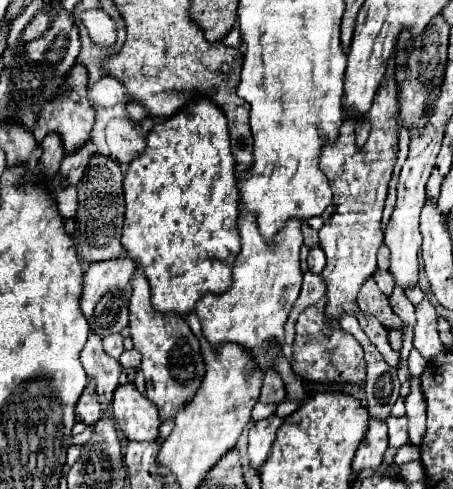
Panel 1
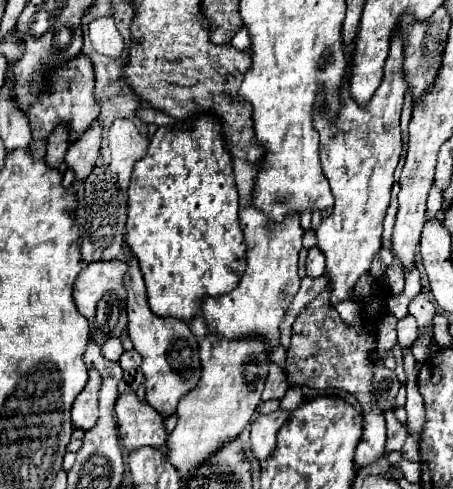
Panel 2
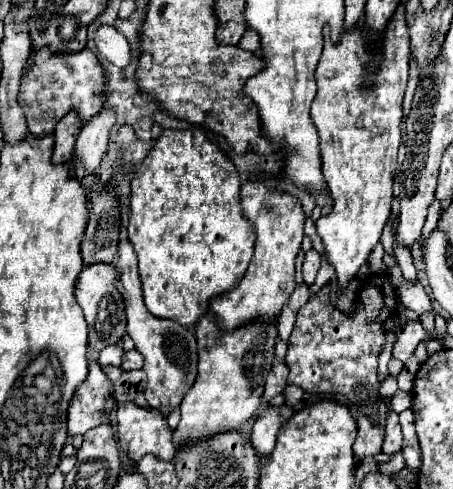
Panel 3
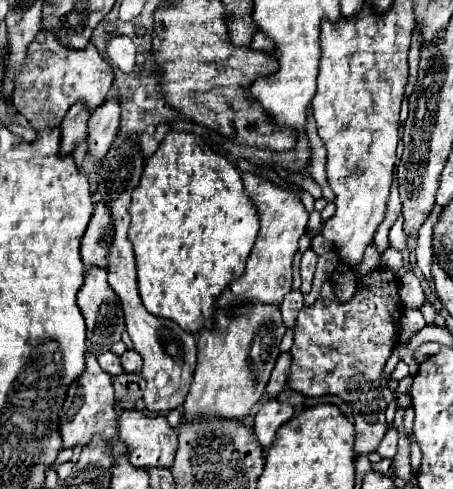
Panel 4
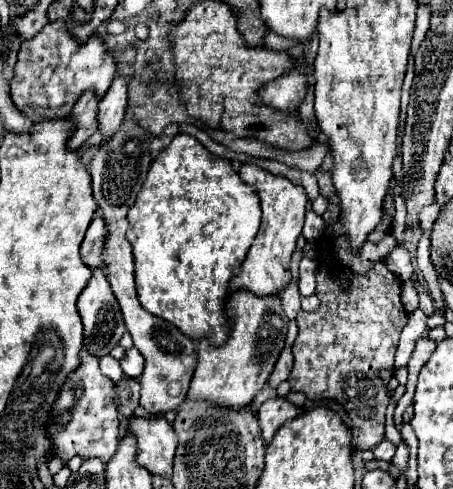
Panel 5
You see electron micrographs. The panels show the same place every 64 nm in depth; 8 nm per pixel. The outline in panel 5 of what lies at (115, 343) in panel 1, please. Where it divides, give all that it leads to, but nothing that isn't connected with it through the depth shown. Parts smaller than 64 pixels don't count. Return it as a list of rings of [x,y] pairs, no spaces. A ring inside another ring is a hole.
[[[110,354],[108,356],[102,356],[100,358],[100,370],[104,376],[108,376],[112,382],[118,382],[124,374],[122,374],[122,368],[120,368],[120,362],[116,358],[112,358]]]

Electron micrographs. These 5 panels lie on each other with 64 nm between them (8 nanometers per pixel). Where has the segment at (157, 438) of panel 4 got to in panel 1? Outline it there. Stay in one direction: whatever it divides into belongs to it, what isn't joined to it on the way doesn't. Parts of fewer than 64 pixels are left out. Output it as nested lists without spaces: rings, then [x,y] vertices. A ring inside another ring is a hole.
[[[132,382],[122,384],[114,392],[112,410],[118,426],[128,440],[156,440],[158,438],[158,408],[142,396]]]

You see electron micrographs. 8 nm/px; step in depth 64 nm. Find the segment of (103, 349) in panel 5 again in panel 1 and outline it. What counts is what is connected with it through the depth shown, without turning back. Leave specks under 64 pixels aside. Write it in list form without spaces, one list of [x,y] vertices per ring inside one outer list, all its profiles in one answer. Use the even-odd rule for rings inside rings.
[[[116,258],[106,262],[92,262],[84,274],[84,290],[80,308],[92,328],[100,338],[122,332],[128,326],[128,300],[132,296],[132,272],[138,264],[132,258]]]

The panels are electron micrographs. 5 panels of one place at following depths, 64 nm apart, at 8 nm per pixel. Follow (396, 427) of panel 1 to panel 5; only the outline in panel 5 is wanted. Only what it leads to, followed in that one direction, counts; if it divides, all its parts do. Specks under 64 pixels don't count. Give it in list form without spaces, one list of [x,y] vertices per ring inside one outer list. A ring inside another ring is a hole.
[[[386,438],[374,448],[374,456],[376,456],[378,460],[386,460],[386,462],[392,460],[394,452],[396,452],[396,446],[394,446],[390,440],[386,440]]]

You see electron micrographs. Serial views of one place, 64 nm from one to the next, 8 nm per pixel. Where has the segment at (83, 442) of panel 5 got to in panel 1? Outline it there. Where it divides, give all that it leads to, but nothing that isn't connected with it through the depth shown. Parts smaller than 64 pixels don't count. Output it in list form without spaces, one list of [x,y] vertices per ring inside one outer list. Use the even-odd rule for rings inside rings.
[[[84,392],[78,400],[78,406],[76,406],[76,414],[80,420],[84,420],[86,424],[96,424],[102,416],[102,408],[100,408],[100,402],[96,400],[96,396],[92,392]]]

